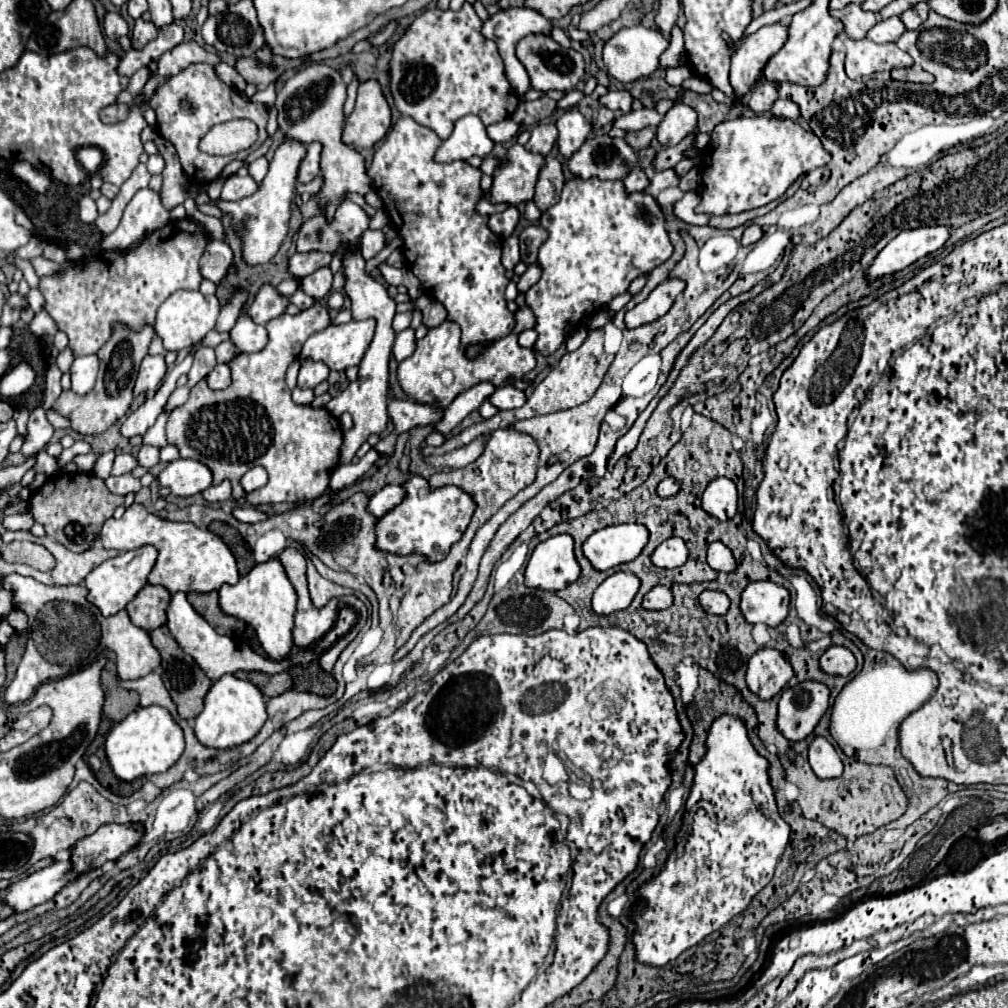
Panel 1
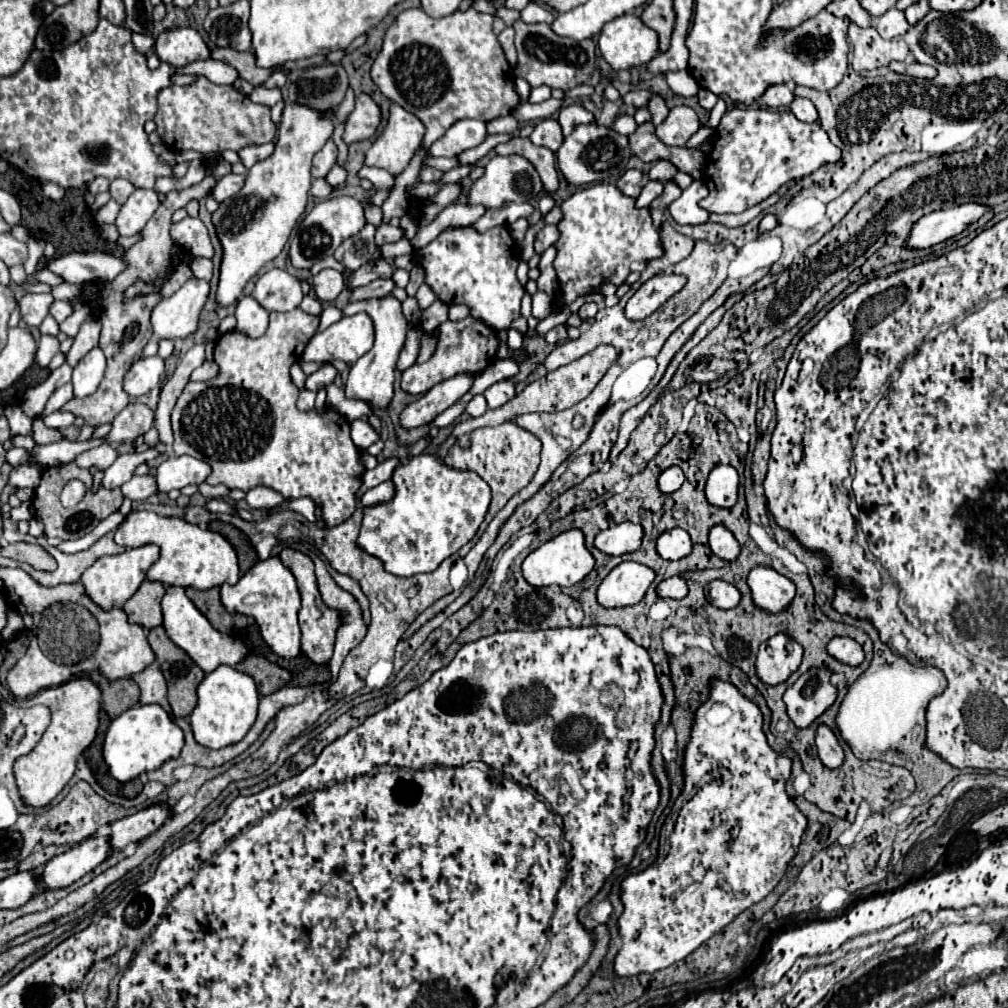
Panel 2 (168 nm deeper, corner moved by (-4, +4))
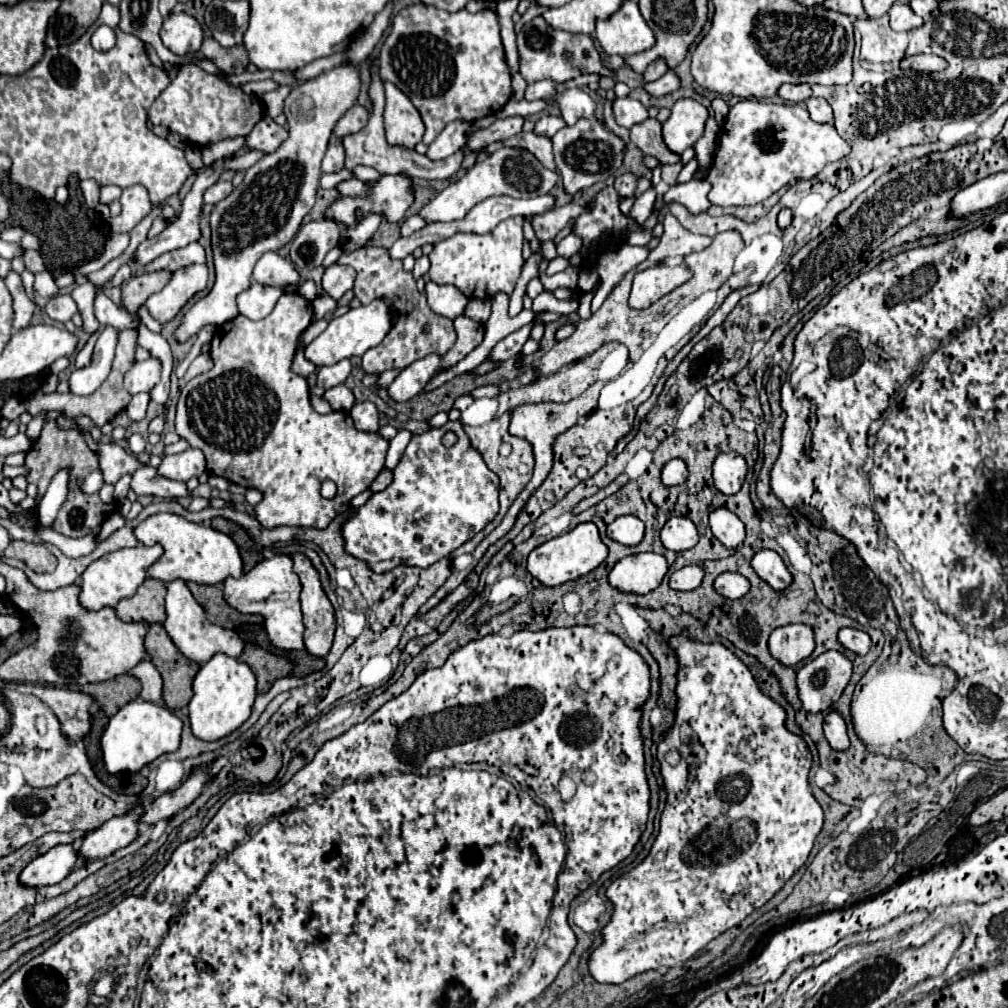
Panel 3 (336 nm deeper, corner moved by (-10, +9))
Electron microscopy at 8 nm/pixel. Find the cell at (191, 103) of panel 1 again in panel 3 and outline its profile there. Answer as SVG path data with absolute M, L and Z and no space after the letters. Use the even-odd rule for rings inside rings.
M180 65L170 85L148 109L148 119L154 125L164 125L174 133L184 135L196 147L204 147L238 135L246 137L262 119L262 103L258 97L246 95L242 89L220 81L196 65Z

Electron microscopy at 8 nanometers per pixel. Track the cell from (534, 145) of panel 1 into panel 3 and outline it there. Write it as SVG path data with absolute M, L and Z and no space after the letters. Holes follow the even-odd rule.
M546 115L542 119L538 119L536 127L534 127L534 133L536 135L544 135L544 137L552 137L558 129L562 129L566 123L562 117L554 117L554 115Z

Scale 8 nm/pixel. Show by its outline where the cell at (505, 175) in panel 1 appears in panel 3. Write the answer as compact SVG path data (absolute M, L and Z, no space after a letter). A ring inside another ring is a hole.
M502 147L496 153L478 159L476 165L470 167L456 183L450 183L444 191L440 191L430 203L424 205L424 209L420 211L420 217L424 217L426 221L464 219L468 211L476 203L484 201L486 197L492 197L492 195L510 195L510 197L522 197L522 199L538 197L538 195L546 195L556 185L556 181L558 181L558 173L544 169L540 161L526 149Z

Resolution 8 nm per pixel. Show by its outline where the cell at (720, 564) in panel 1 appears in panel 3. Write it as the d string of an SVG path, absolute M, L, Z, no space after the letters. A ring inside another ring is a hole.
M714 509L710 513L710 527L714 537L720 539L728 549L736 549L744 543L744 523L730 509Z

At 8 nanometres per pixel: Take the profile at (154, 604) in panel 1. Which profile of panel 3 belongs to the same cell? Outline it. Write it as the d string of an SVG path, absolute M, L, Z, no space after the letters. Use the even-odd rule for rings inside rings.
M146 577L140 589L132 597L120 601L114 607L114 611L126 623L132 623L132 621L148 623L148 625L164 623L166 619L164 595L166 595L166 583Z

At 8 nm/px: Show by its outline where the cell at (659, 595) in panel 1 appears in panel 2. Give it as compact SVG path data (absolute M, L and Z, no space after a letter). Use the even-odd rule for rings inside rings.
M672 576L668 580L662 580L656 588L656 594L660 598L684 598L688 594L688 588L686 588L686 580L682 576Z

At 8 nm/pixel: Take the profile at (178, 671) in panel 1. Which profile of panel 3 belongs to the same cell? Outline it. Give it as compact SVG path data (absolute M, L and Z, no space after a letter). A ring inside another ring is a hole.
M150 625L146 633L146 653L162 675L162 699L170 709L186 707L192 699L192 679L200 665L186 659L162 625Z

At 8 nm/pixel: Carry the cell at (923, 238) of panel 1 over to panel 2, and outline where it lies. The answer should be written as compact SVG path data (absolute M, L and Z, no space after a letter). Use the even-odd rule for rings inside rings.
M960 204L950 210L938 210L928 216L922 216L910 230L910 236L906 240L906 248L910 250L922 250L936 246L948 238L958 236L962 230L966 230L972 222L976 222L986 212L980 204Z

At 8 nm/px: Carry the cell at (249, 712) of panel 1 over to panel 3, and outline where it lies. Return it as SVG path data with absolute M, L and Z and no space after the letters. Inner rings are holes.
M216 653L210 661L206 661L200 667L200 671L194 677L192 689L194 695L188 703L192 735L204 741L216 741L238 729L250 717L256 699L256 677L246 663Z

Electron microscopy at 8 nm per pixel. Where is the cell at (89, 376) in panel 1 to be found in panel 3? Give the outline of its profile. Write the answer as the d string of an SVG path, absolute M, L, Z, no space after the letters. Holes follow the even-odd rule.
M110 325L104 327L104 331L100 333L100 337L94 345L94 355L92 355L90 365L84 369L76 369L70 375L70 379L68 379L70 393L86 397L104 383L104 379L108 377L110 367L112 367L116 343L118 343L118 331Z

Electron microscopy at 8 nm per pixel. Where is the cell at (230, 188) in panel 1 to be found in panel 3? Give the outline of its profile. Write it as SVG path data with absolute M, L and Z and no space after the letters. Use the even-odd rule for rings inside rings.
M216 181L216 185L212 185L210 189L204 191L204 203L208 205L216 205L218 201L222 201L224 197L228 197L232 193L232 183L230 181Z

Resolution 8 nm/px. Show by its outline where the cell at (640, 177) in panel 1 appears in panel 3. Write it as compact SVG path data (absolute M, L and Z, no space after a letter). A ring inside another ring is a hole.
M624 173L624 175L616 177L614 189L616 189L616 193L618 193L620 197L630 197L630 195L634 193L634 189L636 189L636 181L638 181L638 179L636 179L632 173Z

